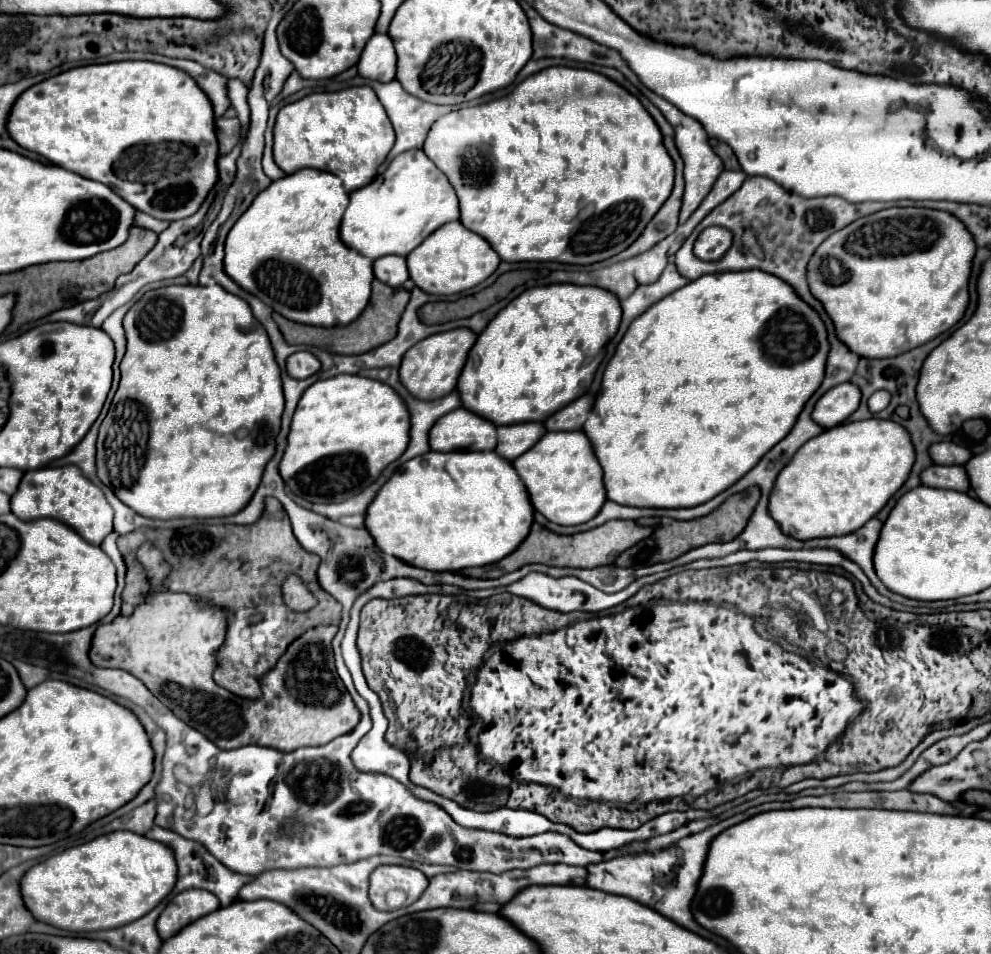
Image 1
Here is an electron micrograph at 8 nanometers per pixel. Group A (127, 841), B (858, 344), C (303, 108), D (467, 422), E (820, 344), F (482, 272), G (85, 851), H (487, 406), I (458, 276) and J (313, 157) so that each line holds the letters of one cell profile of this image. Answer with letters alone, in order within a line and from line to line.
A G
B
C J
D
E
F I
H

